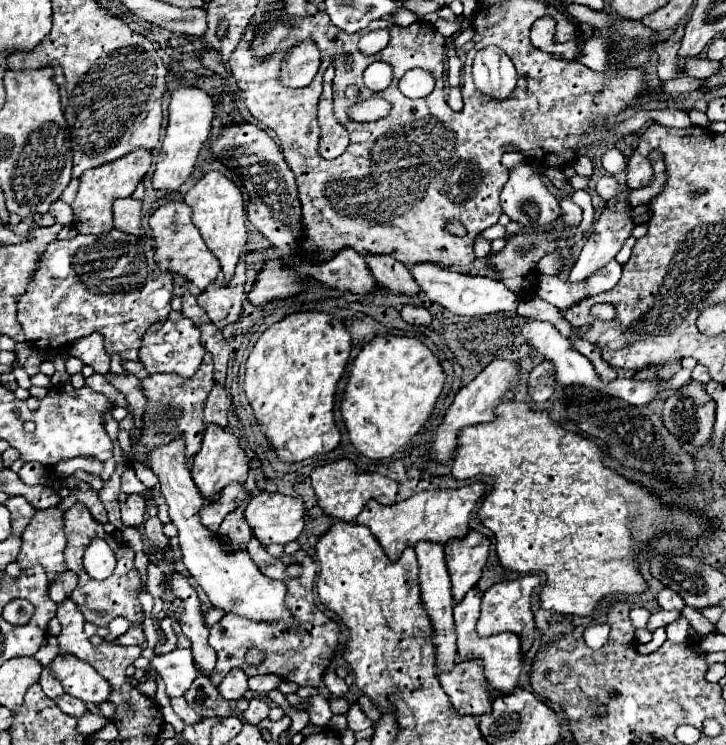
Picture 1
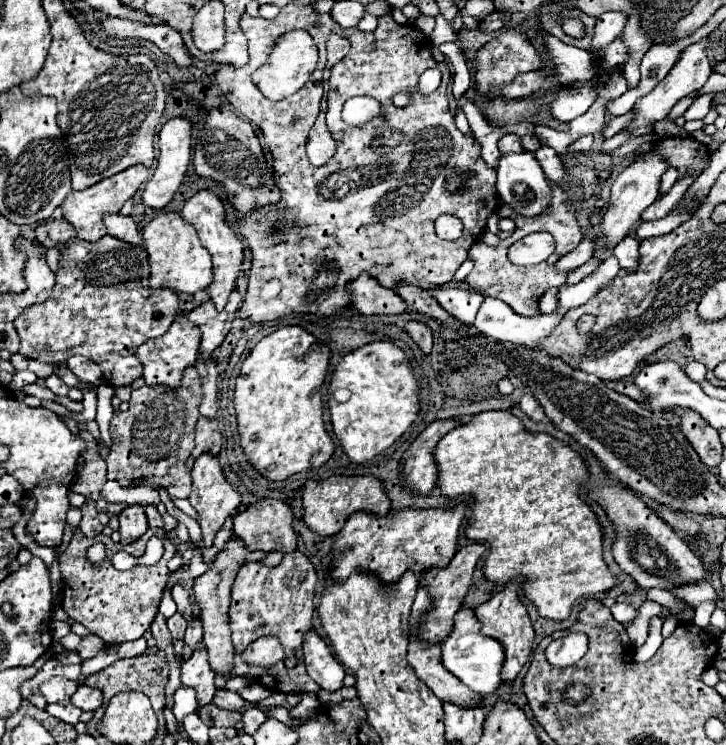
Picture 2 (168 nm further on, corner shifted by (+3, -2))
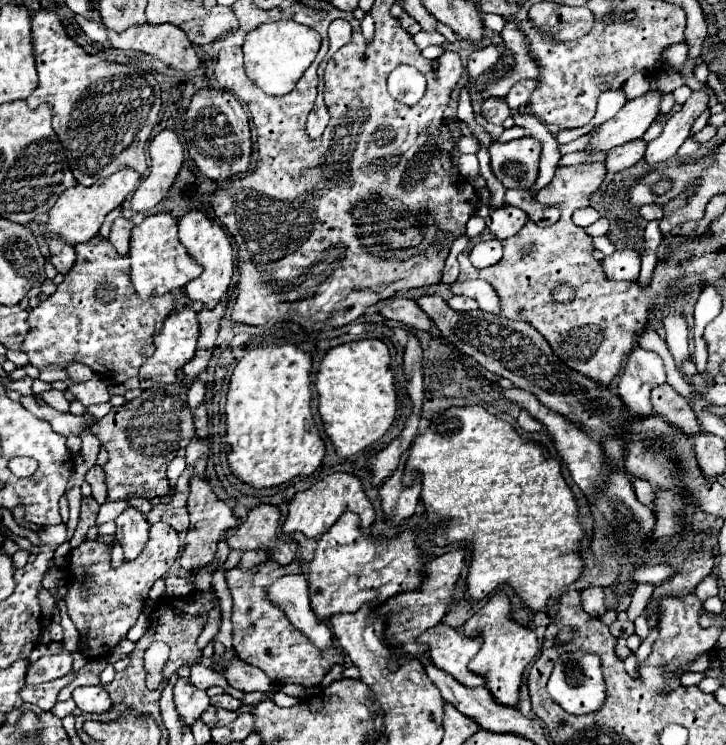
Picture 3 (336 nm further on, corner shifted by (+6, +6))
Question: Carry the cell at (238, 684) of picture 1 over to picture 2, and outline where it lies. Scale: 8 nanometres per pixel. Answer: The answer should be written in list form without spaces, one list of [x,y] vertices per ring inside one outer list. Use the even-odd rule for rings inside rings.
[[[217,690],[213,702],[225,710],[241,710],[245,706],[245,700],[237,692],[229,692],[229,690]]]

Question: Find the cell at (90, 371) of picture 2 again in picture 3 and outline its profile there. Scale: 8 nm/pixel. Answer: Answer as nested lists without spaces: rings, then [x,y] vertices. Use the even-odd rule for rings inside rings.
[[[80,362],[68,366],[68,368],[66,368],[66,374],[68,374],[68,378],[70,378],[74,384],[86,382],[86,380],[90,380],[90,378],[94,376],[94,372],[92,372],[86,364],[80,364]]]

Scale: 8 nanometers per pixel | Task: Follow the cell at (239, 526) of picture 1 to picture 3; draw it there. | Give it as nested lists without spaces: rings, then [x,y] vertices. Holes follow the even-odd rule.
[[[232,660],[230,666],[224,668],[222,676],[228,680],[228,684],[236,690],[242,692],[276,692],[276,686],[272,680],[258,668],[242,662],[242,660]]]

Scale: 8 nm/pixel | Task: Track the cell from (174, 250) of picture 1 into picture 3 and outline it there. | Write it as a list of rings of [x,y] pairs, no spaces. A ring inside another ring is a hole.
[[[154,214],[144,218],[140,226],[134,226],[130,238],[130,260],[132,260],[130,278],[142,300],[172,292],[176,288],[184,288],[186,282],[202,274],[202,266],[196,266],[190,254],[186,254],[182,242],[178,242],[176,220],[170,214]]]

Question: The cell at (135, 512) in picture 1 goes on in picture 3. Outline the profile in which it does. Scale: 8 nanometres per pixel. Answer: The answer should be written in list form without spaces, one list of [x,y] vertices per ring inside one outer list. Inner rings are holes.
[[[126,508],[116,518],[116,540],[124,548],[124,560],[138,558],[138,554],[144,550],[144,544],[148,542],[148,530],[150,524],[134,508]]]

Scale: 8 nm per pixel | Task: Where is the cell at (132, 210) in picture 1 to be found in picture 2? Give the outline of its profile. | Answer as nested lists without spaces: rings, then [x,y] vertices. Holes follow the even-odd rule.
[[[105,214],[103,216],[103,222],[107,226],[107,234],[119,238],[119,240],[125,240],[129,244],[143,244],[143,238],[139,234],[139,228],[137,224],[133,222],[131,216],[123,216],[123,214]]]

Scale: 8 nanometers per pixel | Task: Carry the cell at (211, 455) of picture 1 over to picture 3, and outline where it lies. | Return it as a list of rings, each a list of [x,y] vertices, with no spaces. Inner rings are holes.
[[[194,476],[190,480],[190,494],[188,494],[188,514],[190,514],[190,528],[184,540],[184,550],[180,556],[180,566],[184,570],[196,570],[212,562],[216,554],[216,544],[224,538],[224,532],[230,528],[238,528],[240,520],[232,514],[232,508],[226,506],[226,502],[218,500],[210,488],[210,484],[204,478]]]

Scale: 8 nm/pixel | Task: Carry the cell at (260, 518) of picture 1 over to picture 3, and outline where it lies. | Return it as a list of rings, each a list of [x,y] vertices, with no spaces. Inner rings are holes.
[[[260,504],[248,512],[248,518],[238,526],[238,530],[226,532],[226,542],[234,550],[264,550],[268,560],[278,566],[286,566],[296,558],[298,544],[284,542],[278,536],[280,510],[270,504]]]

